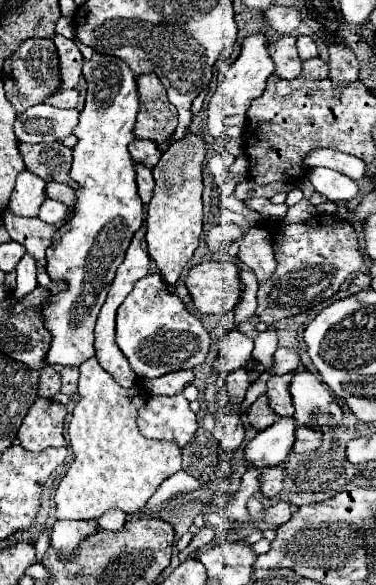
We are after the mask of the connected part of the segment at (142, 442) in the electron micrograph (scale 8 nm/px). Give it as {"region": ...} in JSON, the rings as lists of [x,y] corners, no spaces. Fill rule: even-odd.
{"region":[[[97,357],[83,361],[79,369],[81,399],[69,421],[69,443],[75,459],[55,493],[57,519],[97,521],[109,509],[133,513],[147,503],[163,479],[181,469],[181,453],[175,445],[147,441],[137,431],[137,411],[149,401],[147,387],[141,379],[125,389],[99,365]]]}

